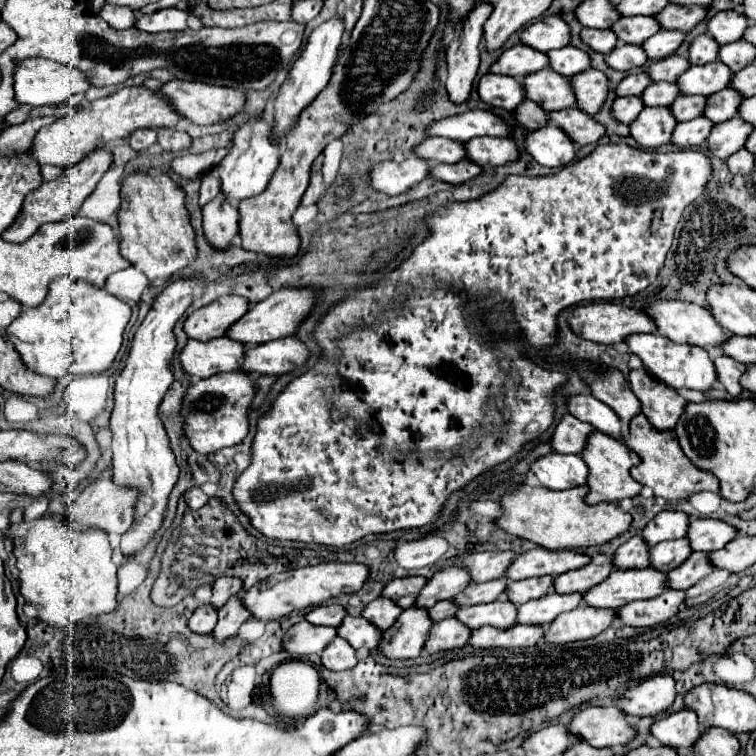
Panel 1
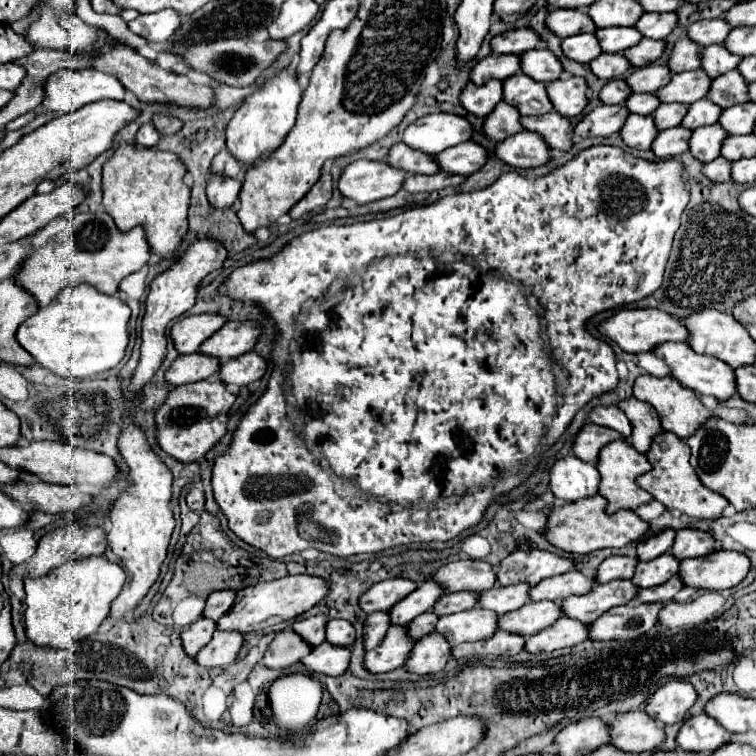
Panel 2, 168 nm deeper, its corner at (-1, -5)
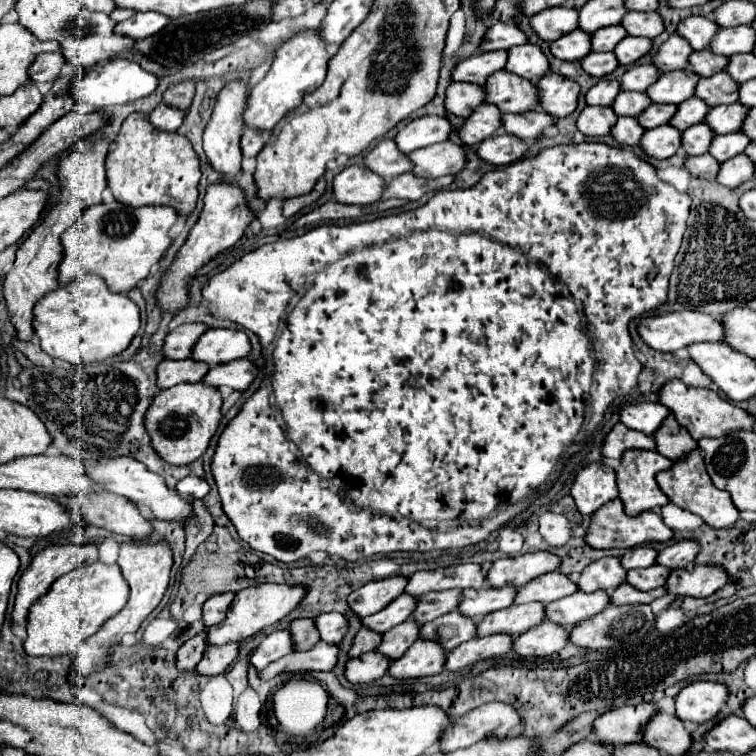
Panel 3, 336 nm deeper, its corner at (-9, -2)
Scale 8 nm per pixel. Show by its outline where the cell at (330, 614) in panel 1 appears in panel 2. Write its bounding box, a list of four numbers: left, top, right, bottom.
[292,616,324,646]

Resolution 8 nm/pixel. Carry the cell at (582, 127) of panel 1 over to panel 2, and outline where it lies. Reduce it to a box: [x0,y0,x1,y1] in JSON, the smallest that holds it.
[522,112,572,150]

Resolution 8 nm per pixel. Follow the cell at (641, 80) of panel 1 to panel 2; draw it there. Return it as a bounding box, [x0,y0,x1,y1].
[598,78,632,104]

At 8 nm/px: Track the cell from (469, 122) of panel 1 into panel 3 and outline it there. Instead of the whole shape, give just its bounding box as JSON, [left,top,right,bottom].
[396,115,452,153]

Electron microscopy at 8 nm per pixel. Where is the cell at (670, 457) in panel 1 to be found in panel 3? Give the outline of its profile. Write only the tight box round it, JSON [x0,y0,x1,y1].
[656,449,740,527]

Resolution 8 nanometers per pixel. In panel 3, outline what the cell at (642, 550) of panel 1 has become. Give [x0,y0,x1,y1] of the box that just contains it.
[578,557,626,593]

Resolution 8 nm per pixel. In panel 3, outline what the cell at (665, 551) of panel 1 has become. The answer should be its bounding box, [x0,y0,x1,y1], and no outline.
[628,565,670,591]

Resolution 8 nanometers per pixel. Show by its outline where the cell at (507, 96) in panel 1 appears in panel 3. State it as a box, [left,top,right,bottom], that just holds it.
[446,83,482,117]

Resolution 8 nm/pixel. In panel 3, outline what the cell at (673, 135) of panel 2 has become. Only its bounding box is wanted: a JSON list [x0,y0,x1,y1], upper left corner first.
[640,125,682,159]

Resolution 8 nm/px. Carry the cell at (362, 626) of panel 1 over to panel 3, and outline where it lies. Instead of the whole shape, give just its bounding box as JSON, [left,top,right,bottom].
[316,613,348,643]

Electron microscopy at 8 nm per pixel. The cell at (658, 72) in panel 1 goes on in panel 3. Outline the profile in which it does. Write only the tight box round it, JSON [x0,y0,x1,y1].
[620,63,660,91]

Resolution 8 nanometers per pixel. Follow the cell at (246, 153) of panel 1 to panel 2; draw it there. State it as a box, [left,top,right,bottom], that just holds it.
[226,68,302,164]

